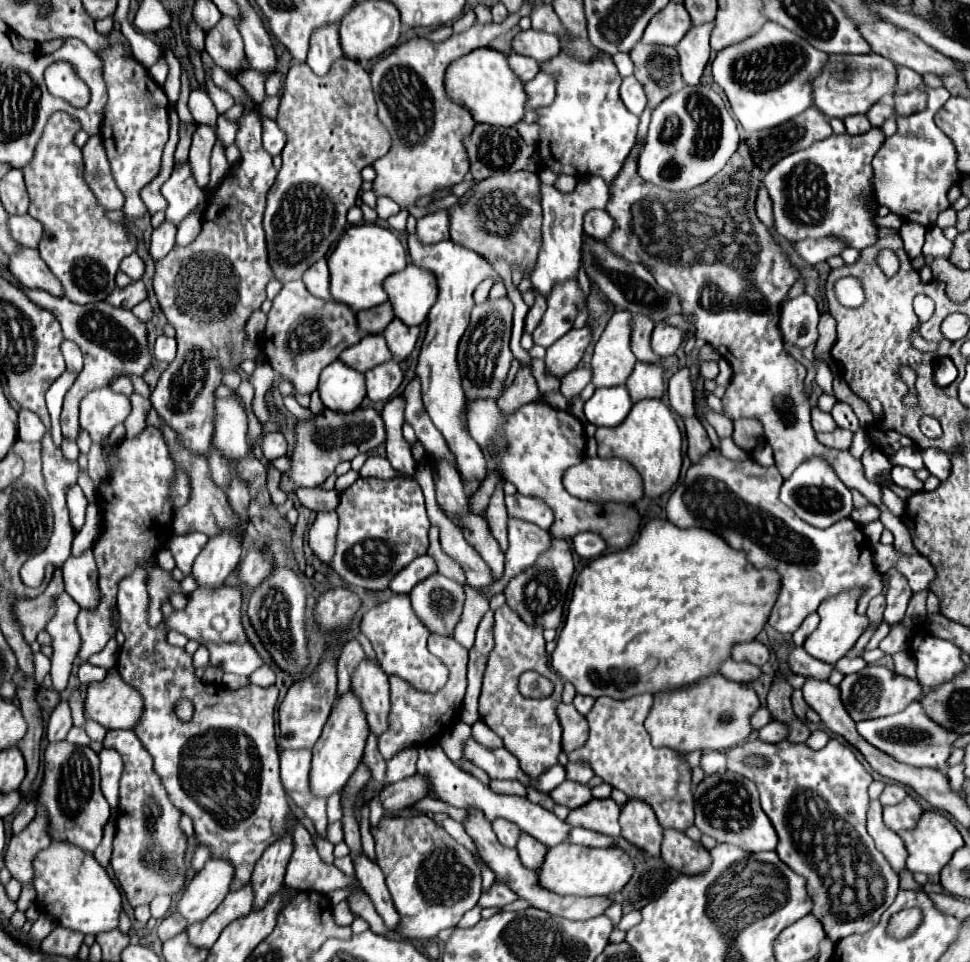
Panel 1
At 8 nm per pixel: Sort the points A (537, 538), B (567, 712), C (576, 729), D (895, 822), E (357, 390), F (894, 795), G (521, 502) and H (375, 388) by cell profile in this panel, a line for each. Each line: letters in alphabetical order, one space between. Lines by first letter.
A
B C
D
E
F
G
H

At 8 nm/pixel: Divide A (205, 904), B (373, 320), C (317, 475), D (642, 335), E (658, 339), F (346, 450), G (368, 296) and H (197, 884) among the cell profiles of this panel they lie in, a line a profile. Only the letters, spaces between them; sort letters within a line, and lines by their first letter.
A H
B
C F
D
E
G

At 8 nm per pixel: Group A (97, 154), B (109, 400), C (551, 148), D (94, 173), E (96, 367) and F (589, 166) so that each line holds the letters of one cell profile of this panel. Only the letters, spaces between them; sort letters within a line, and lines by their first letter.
A D
B
C F
E

